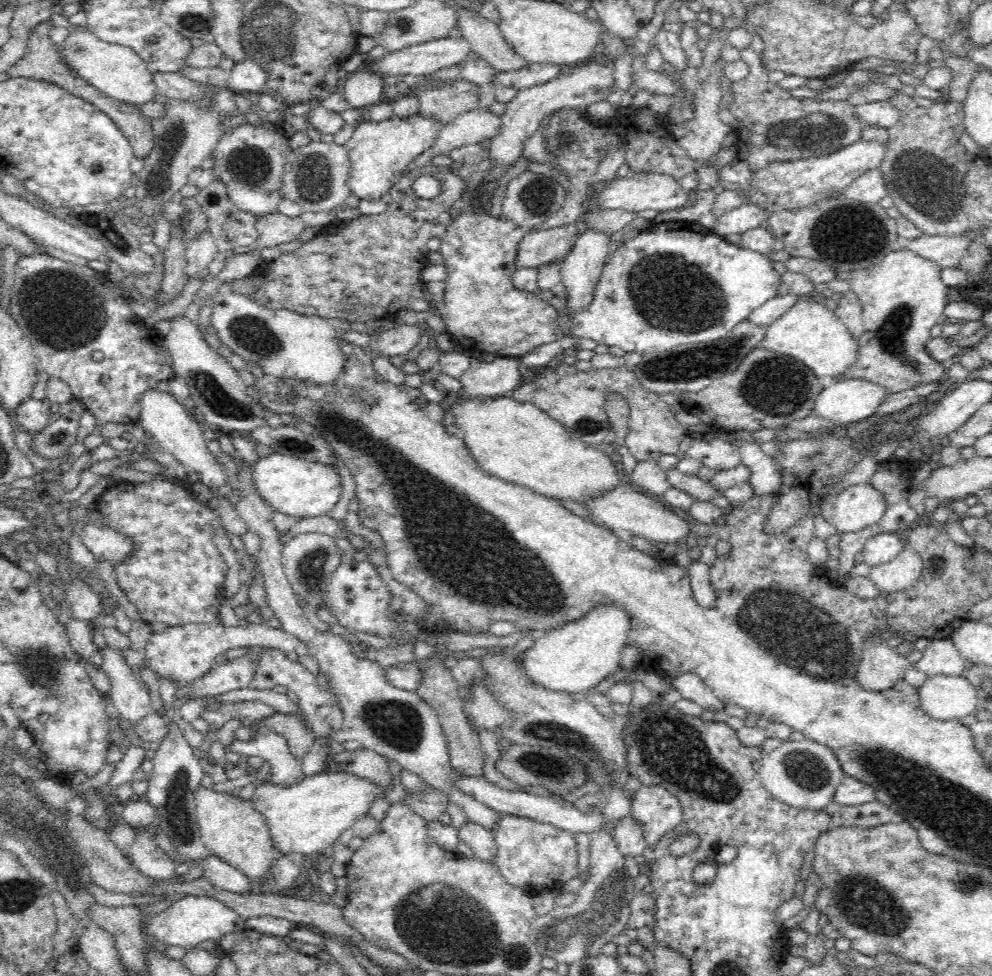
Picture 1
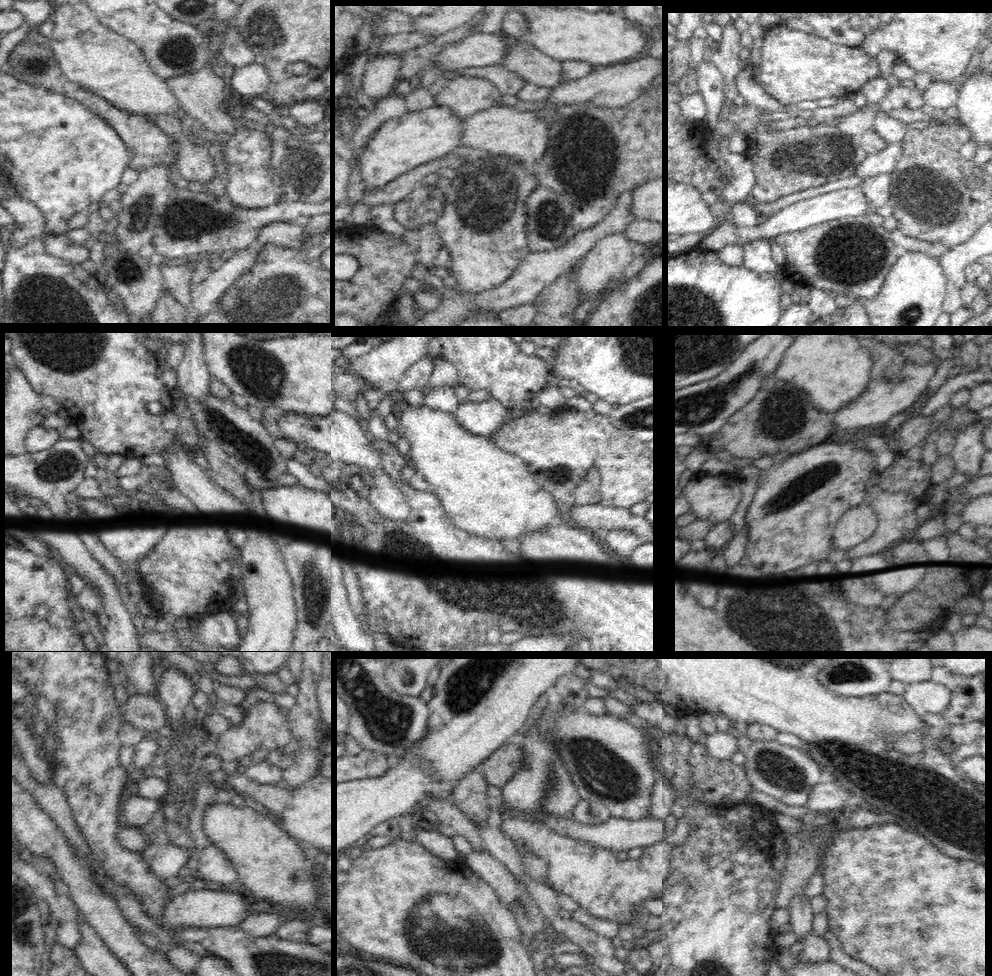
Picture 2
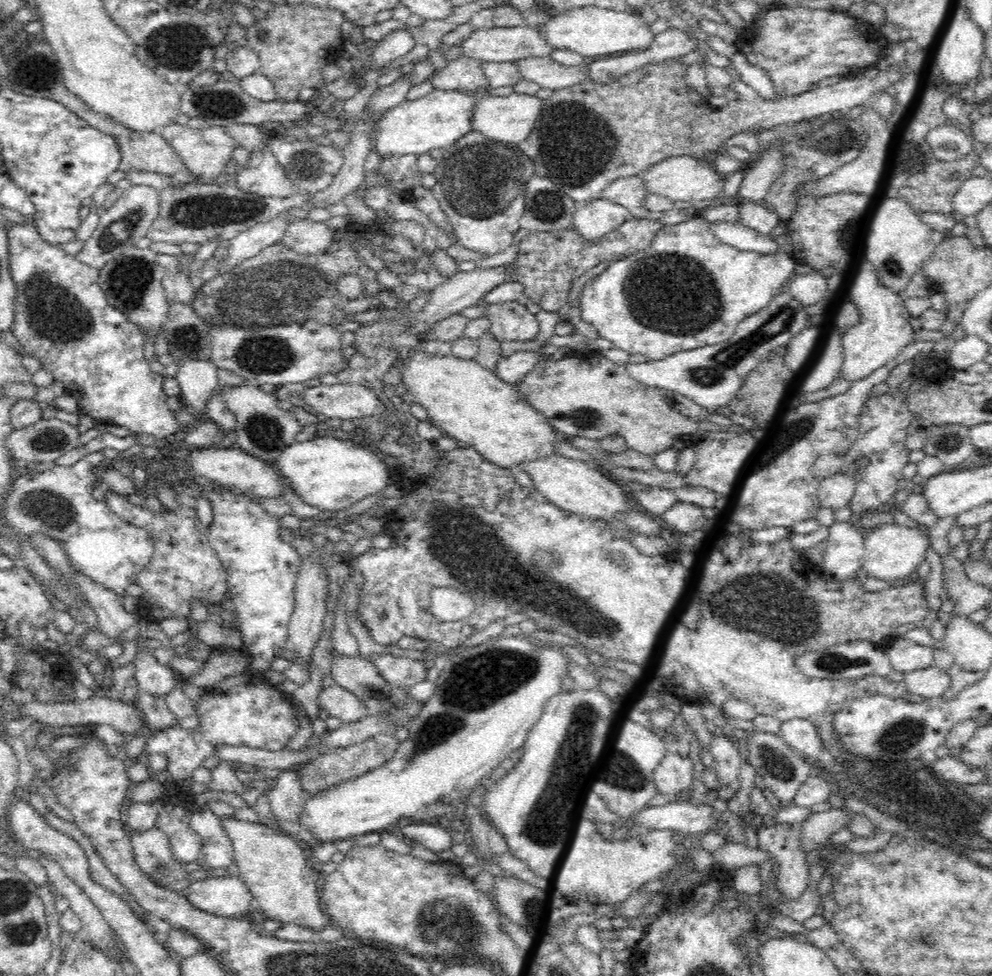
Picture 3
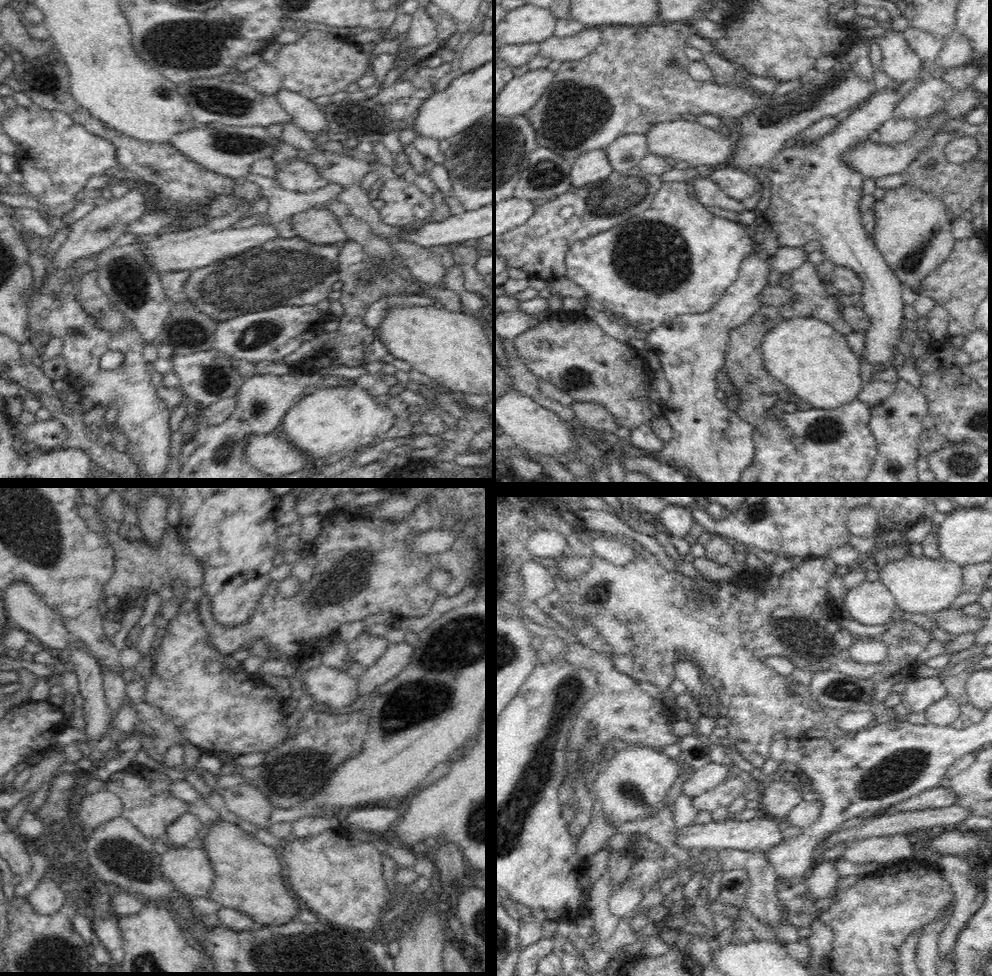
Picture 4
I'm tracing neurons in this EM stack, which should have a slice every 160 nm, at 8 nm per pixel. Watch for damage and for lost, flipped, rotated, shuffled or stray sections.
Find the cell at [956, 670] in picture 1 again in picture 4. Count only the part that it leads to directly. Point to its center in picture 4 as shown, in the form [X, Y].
[923, 693]

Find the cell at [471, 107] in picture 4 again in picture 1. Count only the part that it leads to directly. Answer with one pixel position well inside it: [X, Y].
[379, 153]

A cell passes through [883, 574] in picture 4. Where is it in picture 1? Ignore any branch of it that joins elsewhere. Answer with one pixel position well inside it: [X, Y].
[897, 576]

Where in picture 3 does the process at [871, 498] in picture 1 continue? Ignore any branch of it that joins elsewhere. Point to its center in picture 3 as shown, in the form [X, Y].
[837, 491]

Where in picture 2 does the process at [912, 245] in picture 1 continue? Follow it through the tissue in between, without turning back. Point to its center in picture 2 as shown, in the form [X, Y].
[991, 239]

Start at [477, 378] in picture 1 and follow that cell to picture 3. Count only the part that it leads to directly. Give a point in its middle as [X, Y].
[512, 370]

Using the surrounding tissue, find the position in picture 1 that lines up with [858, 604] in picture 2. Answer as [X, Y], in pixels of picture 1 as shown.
[859, 599]

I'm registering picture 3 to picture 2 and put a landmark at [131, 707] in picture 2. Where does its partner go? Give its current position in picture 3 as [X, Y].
[121, 719]

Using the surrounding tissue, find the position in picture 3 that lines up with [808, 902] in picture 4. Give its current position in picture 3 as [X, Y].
[812, 884]

